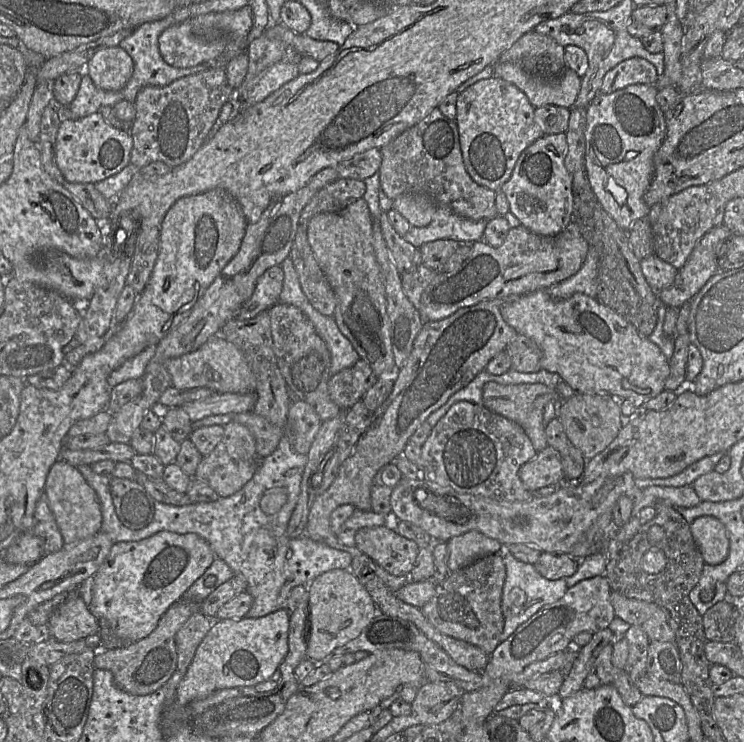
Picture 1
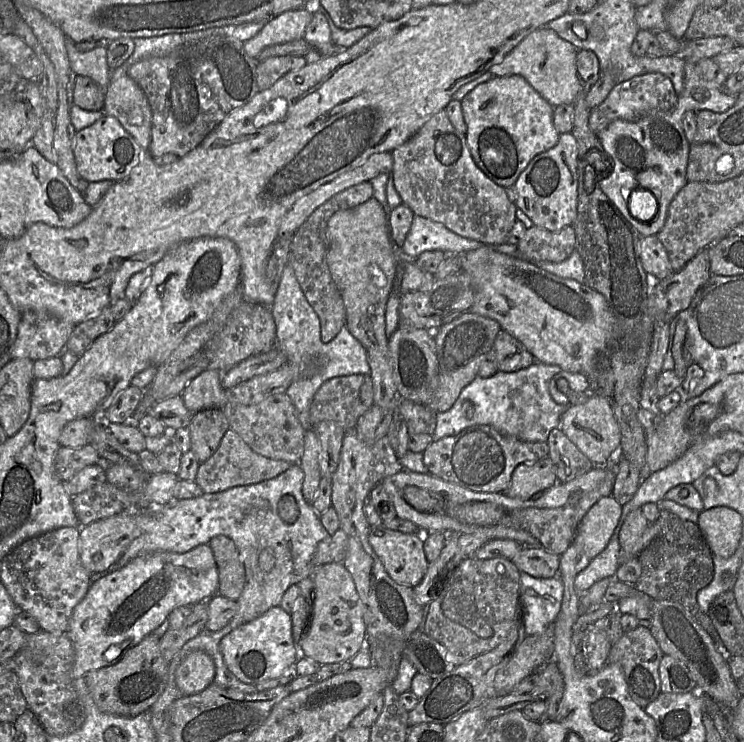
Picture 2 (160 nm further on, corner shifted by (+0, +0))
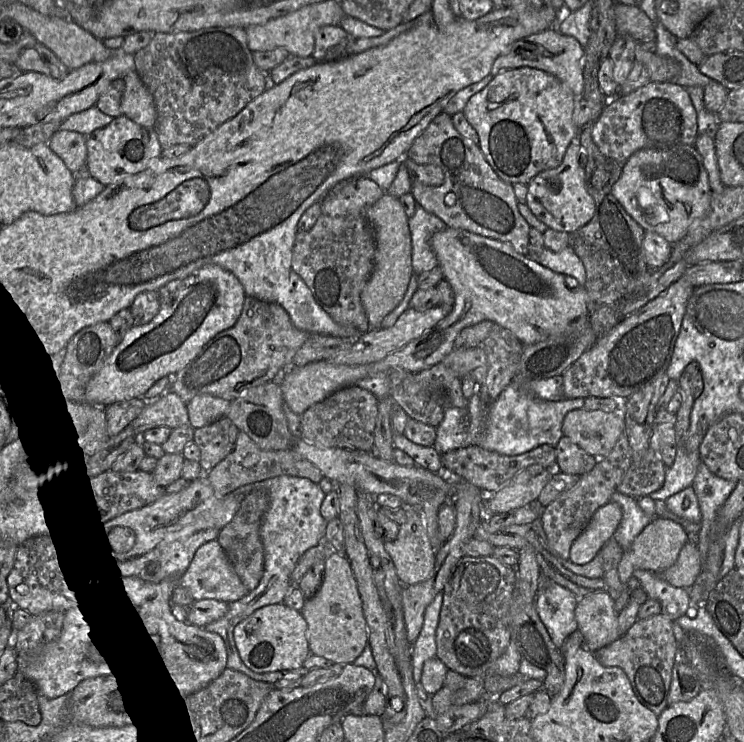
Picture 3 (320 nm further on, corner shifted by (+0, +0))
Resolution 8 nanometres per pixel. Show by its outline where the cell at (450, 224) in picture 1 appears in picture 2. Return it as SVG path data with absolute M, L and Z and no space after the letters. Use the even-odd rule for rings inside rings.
M414 215L411 228L401 250L397 249L397 261L405 262L417 259L426 251L442 251L447 255L456 255L487 246L482 242L462 237L439 222Z

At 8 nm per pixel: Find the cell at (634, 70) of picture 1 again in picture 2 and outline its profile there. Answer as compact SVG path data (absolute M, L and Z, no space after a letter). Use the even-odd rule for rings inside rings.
M654 72L634 76L618 83L607 98L592 109L589 126L598 135L615 120L637 121L657 112L671 111L676 107L678 97L679 94L675 91L672 81L664 74Z

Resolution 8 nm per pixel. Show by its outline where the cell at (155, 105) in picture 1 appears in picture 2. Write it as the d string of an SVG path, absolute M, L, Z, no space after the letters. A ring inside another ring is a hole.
M217 35L189 43L165 56L146 58L131 65L127 74L146 95L152 112L148 153L152 157L173 153L181 158L195 149L227 114L246 104L259 92L257 64L258 60L245 52L244 42Z

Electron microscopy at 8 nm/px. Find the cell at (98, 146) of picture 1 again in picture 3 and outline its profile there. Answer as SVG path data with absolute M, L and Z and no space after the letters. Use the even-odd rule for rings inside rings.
M124 115L113 118L106 126L87 135L86 145L87 173L104 186L123 177L137 174L162 153L155 128L145 128Z

